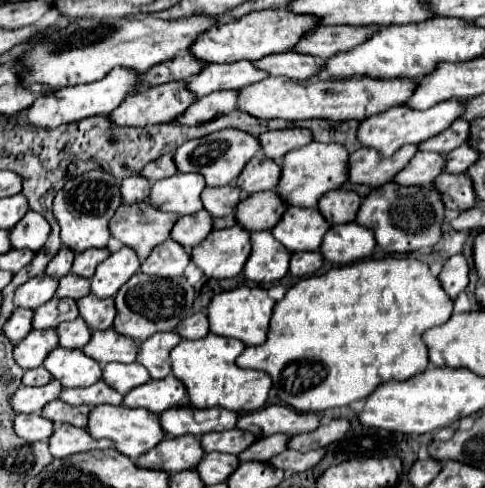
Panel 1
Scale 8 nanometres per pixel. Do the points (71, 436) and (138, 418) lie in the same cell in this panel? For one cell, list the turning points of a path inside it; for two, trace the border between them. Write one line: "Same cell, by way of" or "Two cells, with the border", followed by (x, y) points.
Two cells, with the border (87, 428), (87, 430), (90, 432), (90, 435), (92, 437), (95, 437), (96, 439), (106, 438), (112, 440), (114, 442), (113, 448)

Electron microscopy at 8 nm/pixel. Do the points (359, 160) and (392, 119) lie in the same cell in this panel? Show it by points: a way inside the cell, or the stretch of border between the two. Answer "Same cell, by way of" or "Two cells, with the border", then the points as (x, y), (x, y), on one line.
Two cells, with the border (363, 146), (377, 149), (380, 155), (384, 157), (392, 157), (396, 151), (399, 151), (406, 145), (419, 144)

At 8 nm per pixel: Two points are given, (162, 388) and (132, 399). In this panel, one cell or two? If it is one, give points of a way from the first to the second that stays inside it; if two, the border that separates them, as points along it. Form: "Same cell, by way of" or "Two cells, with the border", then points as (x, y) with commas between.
Same cell, by way of (157, 393), (137, 394)

